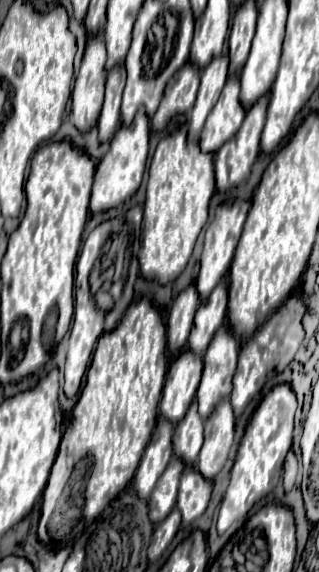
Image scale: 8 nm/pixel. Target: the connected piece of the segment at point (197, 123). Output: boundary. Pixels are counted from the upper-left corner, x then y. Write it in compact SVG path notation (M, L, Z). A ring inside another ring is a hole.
M220 55L206 67L206 71L200 71L200 89L198 89L198 99L194 103L194 109L190 113L190 123L188 123L188 139L196 141L200 137L200 131L204 127L204 121L212 107L216 105L222 87L228 79L228 55Z

